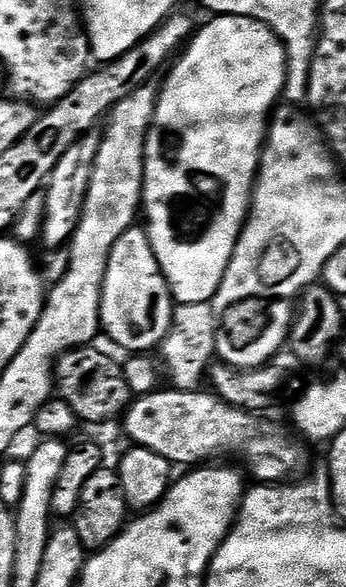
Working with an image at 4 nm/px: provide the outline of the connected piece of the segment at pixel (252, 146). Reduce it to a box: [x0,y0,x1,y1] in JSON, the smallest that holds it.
[143,16,288,304]

